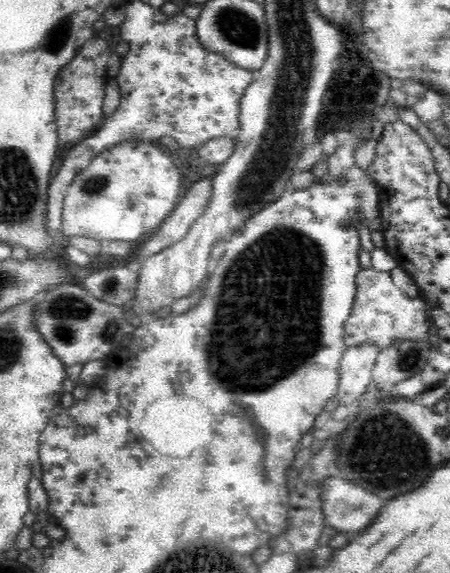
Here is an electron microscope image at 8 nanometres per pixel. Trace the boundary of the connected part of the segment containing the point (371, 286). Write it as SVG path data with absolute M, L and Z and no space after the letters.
M373 268L359 270L357 294L351 316L345 320L343 340L347 347L372 344L380 350L398 341L429 340L431 325L425 317L427 307L421 298L410 299L391 281L389 272Z

